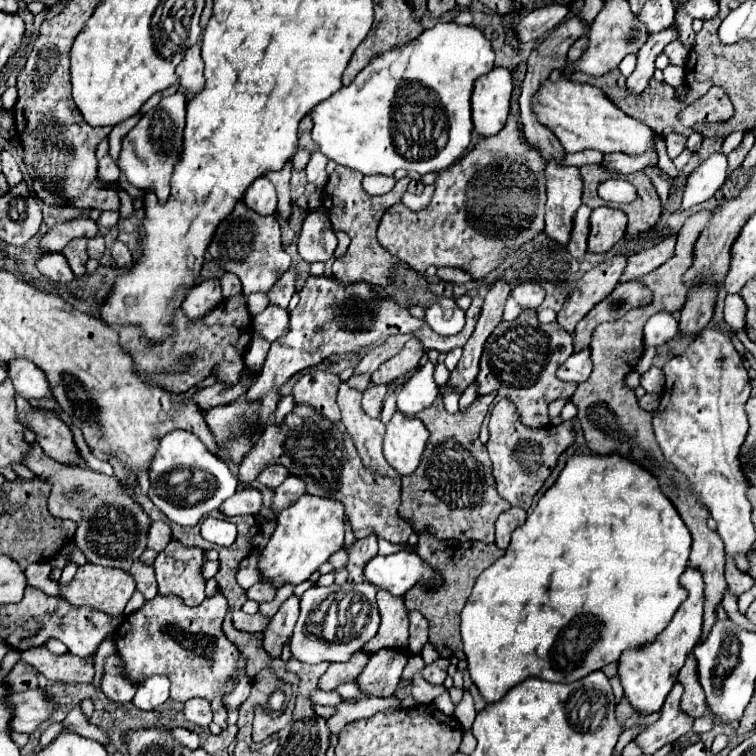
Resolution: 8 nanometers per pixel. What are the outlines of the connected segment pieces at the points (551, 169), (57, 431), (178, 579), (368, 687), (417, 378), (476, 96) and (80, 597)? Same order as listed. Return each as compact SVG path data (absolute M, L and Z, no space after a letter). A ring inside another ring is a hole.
M552 160L546 168L546 228L544 232L558 244L568 244L572 218L582 204L582 180L574 166L558 166Z
M34 410L28 414L22 412L18 414L18 422L36 434L36 442L56 462L84 466L84 460L76 452L70 428L56 414L50 414L46 410Z
M172 540L156 558L154 570L158 580L158 594L174 594L182 598L186 606L202 604L204 580L202 580L202 560L200 548L184 548L180 542Z
M390 650L376 652L374 656L370 656L364 672L358 676L356 686L366 696L390 698L402 678L406 660L408 660L406 652L390 652Z
M428 362L408 382L404 382L402 390L396 394L396 408L400 408L400 412L416 414L422 408L428 408L428 404L440 396L432 372L434 366Z
M494 68L480 76L472 92L472 122L480 136L498 134L510 112L510 72L506 68Z
M84 564L78 568L70 584L60 586L58 596L76 606L88 604L96 610L122 614L134 590L136 582L132 580L132 576L120 572L120 568Z

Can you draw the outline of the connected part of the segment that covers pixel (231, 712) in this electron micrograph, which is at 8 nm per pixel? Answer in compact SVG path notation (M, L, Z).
M243 676L235 689L228 696L223 698L223 705L228 712L228 726L236 724L239 706L248 698L252 687L251 682L252 680L249 677Z

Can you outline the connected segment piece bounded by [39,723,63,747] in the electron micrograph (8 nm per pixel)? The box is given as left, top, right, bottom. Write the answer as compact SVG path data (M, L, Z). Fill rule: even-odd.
M55 723L51 724L41 735L39 740L39 745L41 747L47 746L49 743L51 743L62 731L62 724L61 723Z

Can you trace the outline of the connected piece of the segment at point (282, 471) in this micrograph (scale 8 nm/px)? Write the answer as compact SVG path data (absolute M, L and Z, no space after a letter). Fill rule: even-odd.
M268 466L260 476L258 480L266 486L266 488L278 488L284 480L288 478L288 470L284 466Z

